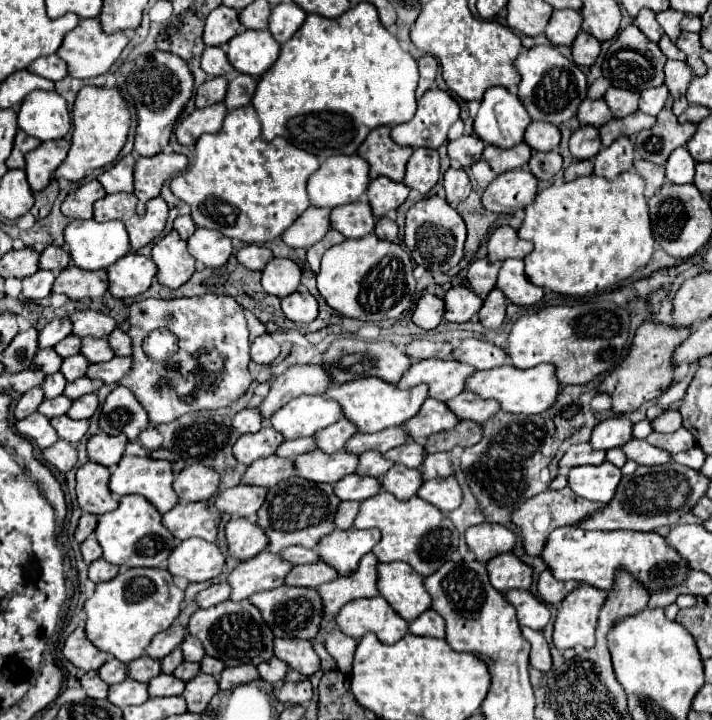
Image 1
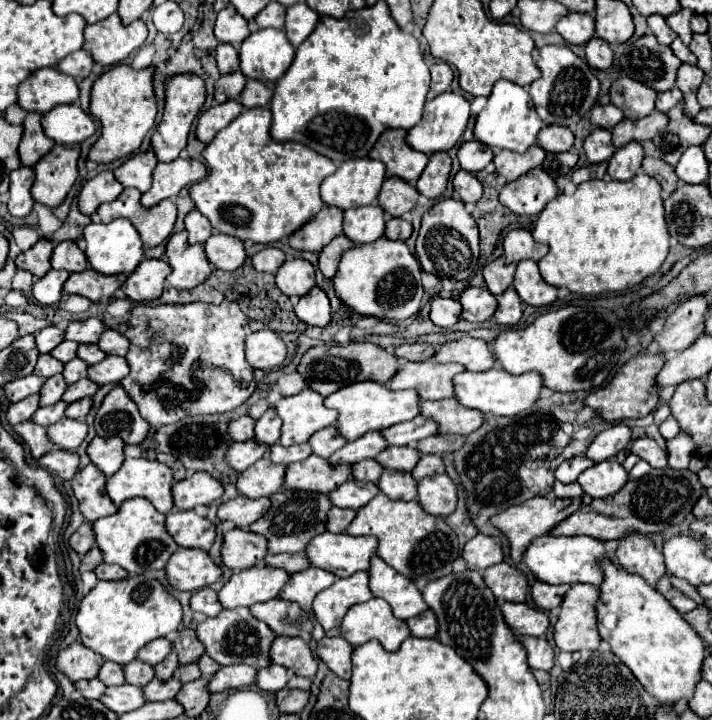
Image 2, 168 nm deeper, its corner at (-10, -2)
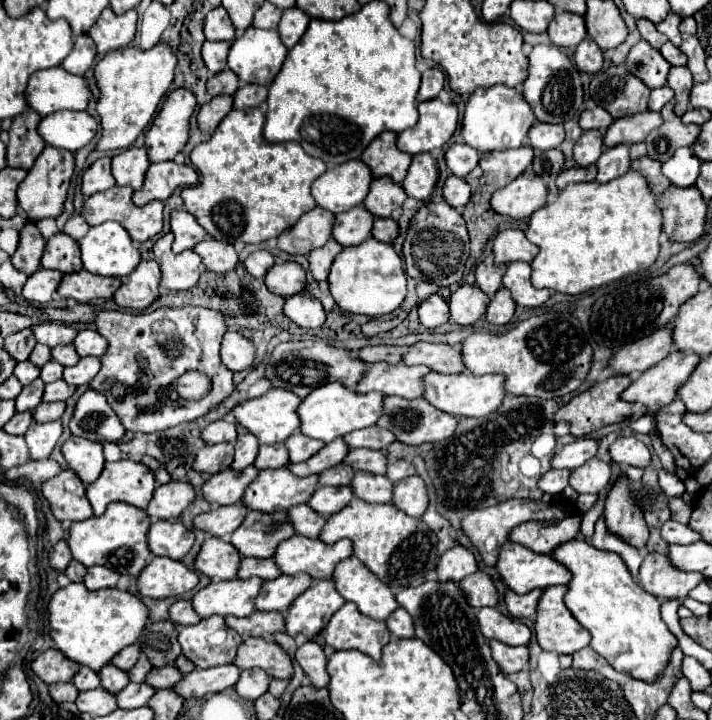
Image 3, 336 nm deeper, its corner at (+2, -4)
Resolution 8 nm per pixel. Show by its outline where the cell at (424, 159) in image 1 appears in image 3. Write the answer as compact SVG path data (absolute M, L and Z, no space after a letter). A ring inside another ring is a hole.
M418 153L412 157L412 165L408 169L406 179L402 181L404 191L420 201L428 201L434 185L438 181L438 163L430 157L430 153Z

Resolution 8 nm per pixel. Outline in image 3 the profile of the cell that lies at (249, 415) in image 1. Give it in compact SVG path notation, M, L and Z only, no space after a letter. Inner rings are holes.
M220 419L220 421L214 421L210 423L204 433L202 433L202 441L208 443L208 445L214 445L214 443L222 443L222 441L228 441L232 443L236 439L236 425L226 421L226 419Z

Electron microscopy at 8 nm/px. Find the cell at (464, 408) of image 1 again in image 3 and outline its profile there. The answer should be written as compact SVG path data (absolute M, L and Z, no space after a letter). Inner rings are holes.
M384 397L384 413L380 421L376 421L378 427L388 429L394 433L396 441L402 441L406 445L422 445L422 443L436 443L450 437L456 429L456 419L436 407L432 407L424 397L418 399L400 399L400 397Z

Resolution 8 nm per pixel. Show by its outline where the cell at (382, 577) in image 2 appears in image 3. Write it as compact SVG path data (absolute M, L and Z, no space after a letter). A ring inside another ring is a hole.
M356 557L340 561L334 569L332 581L346 601L356 603L358 611L372 619L384 621L398 607L390 587L376 581L374 573L370 573Z

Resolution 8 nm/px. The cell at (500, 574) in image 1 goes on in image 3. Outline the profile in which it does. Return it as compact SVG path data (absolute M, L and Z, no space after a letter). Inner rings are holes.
M476 571L468 577L464 577L464 581L460 581L458 585L460 585L460 591L464 593L468 605L472 605L476 609L494 607L498 603L498 593L492 583L492 577L482 571Z

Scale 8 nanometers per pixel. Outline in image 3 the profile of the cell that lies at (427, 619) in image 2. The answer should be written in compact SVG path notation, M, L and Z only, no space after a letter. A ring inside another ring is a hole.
M398 607L390 617L388 617L388 631L396 637L414 637L414 625L412 625L412 617Z

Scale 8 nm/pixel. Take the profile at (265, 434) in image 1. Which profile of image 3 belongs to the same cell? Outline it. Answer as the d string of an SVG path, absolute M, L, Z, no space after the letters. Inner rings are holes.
M232 443L206 445L204 449L200 449L200 453L196 453L192 469L196 469L202 475L220 473L232 465L232 457L234 457L234 445Z

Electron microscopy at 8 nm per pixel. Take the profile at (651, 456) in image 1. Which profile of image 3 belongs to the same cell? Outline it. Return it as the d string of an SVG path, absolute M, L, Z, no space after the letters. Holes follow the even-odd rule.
M636 437L616 439L610 445L610 455L612 455L614 463L618 463L620 467L634 465L634 467L644 469L644 467L650 465L650 451L648 451L648 447L642 441L638 441Z

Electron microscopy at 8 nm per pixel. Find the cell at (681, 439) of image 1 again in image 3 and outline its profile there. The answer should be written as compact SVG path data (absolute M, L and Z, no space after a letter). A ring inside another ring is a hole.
M660 469L660 473L658 473L658 485L660 485L660 491L666 497L682 497L684 491L686 491L684 483L676 475L672 475L672 473L664 471L664 469Z

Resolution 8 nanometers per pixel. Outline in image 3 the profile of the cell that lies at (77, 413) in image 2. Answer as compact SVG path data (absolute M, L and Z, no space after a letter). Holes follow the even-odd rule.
M62 401L56 403L40 403L36 411L32 411L32 417L36 423L46 423L46 421L58 421L60 415L64 413L66 405Z

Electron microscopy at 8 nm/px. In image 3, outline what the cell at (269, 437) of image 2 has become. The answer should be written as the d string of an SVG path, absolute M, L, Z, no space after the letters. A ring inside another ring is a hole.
M244 433L236 439L236 453L234 453L234 461L232 461L232 469L234 471L242 471L248 465L254 463L258 453L258 441L256 437L252 437L252 433Z

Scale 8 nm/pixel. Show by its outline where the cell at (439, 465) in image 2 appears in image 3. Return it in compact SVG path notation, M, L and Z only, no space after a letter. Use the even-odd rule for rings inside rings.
M390 459L390 461L388 461L386 475L388 475L388 479L394 481L394 483L400 481L400 479L404 479L404 477L410 477L410 475L414 475L414 473L416 473L414 465L408 463L406 459Z

